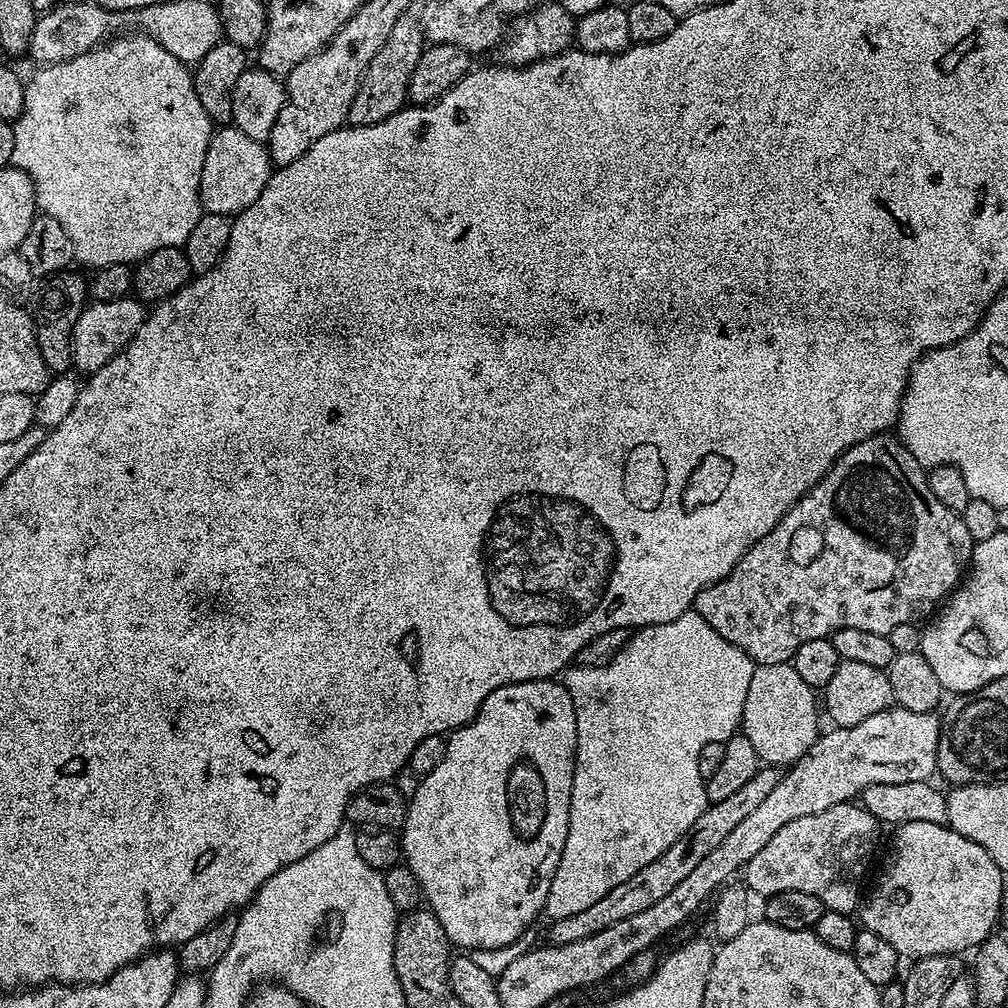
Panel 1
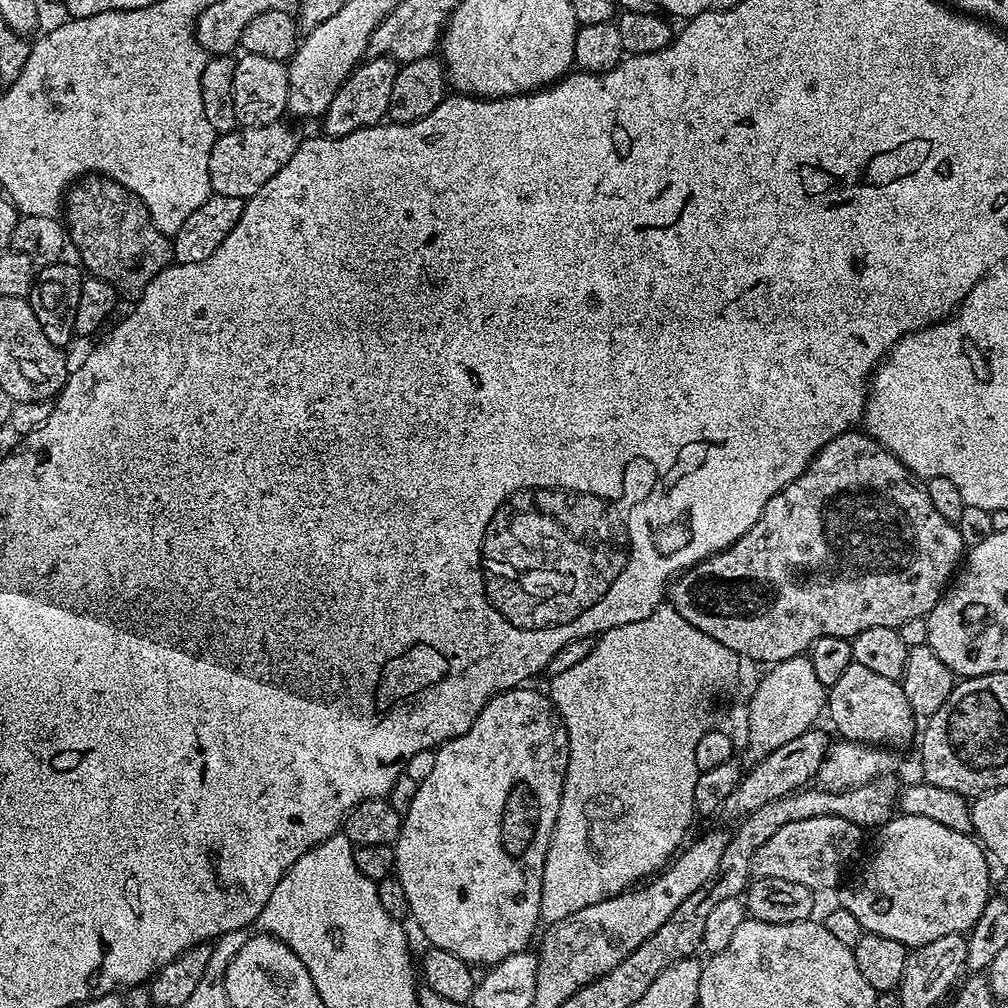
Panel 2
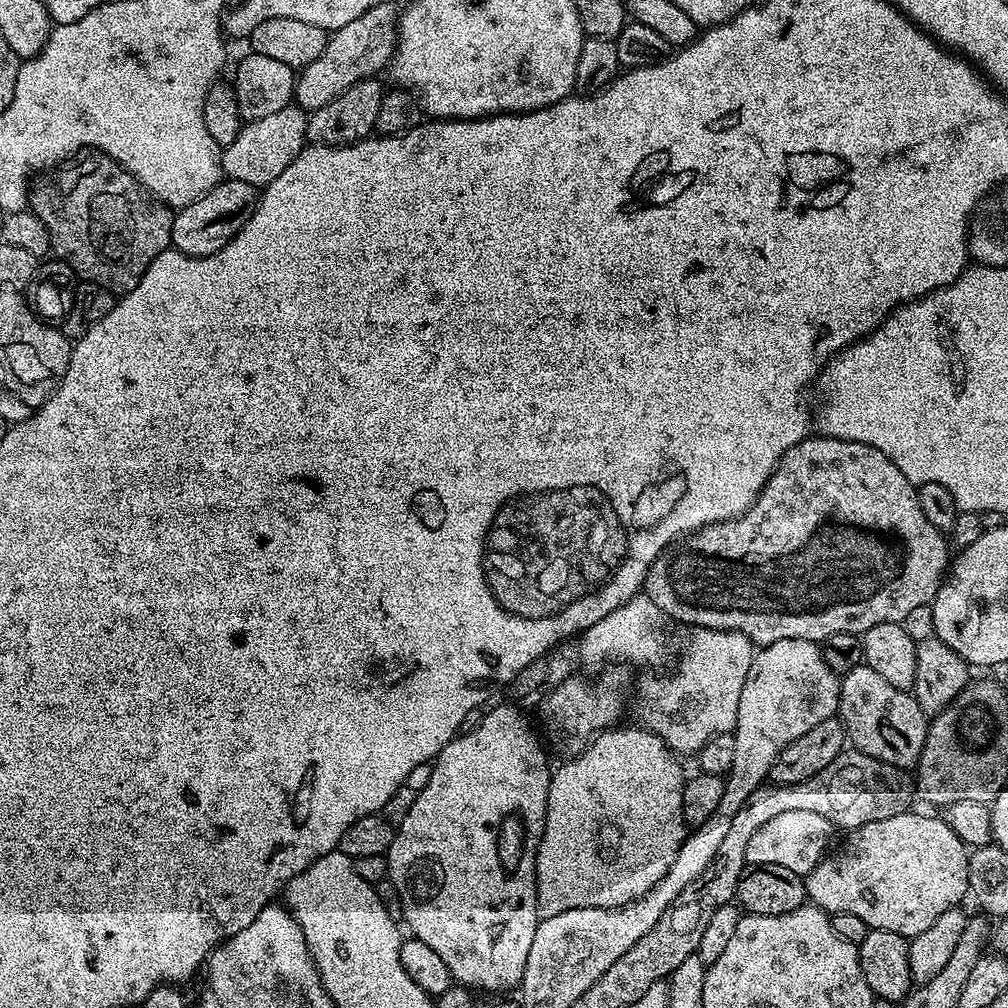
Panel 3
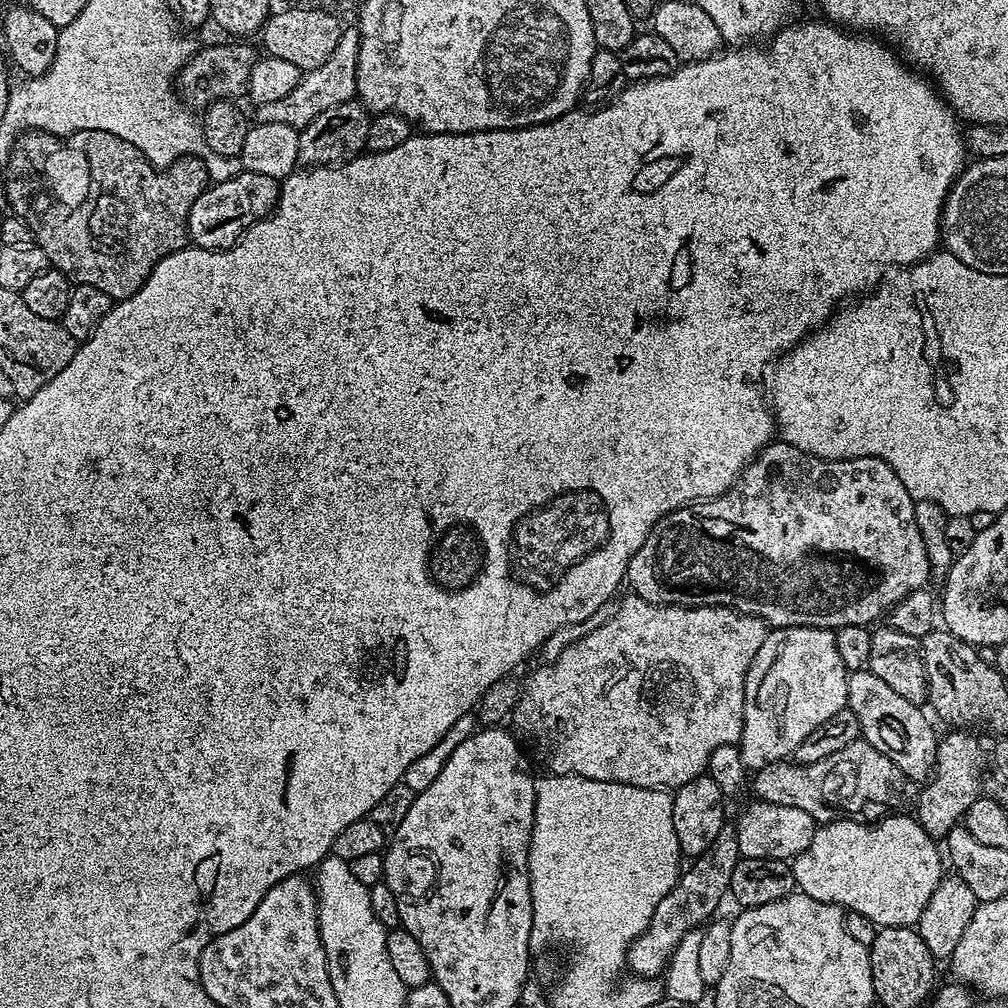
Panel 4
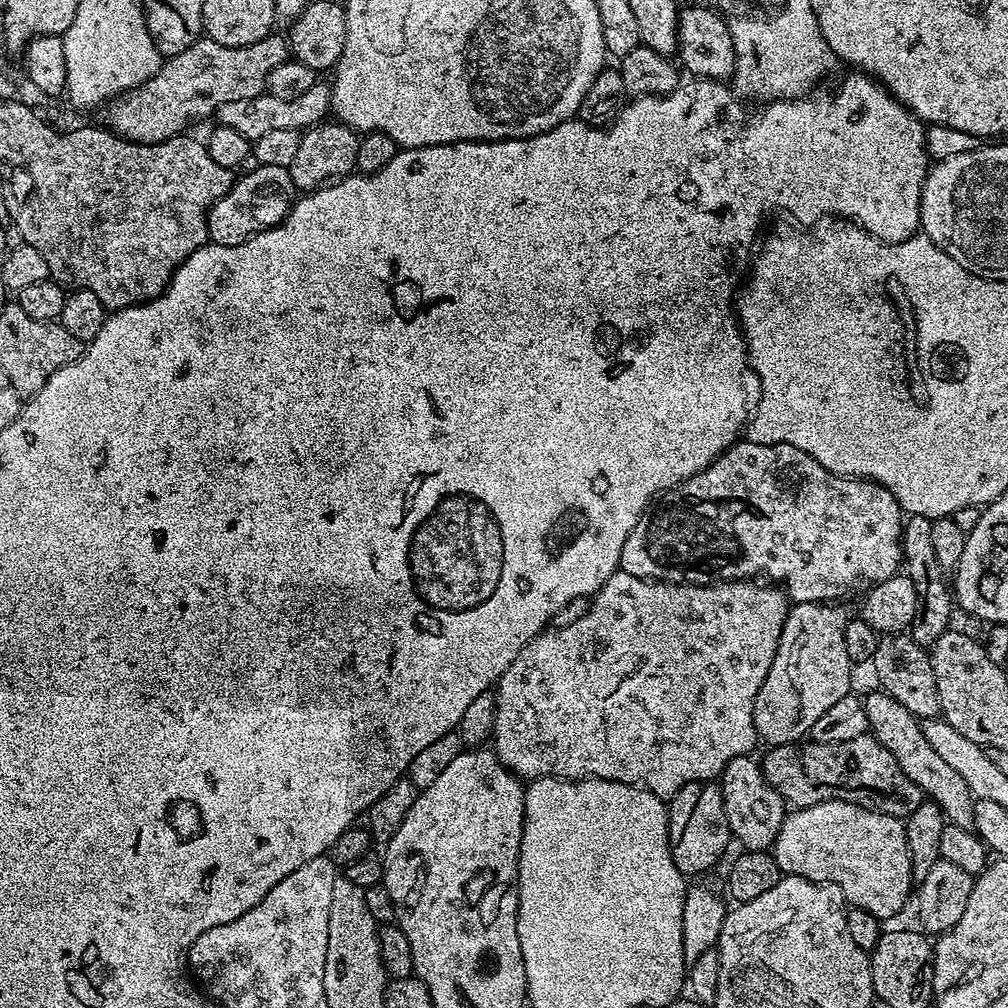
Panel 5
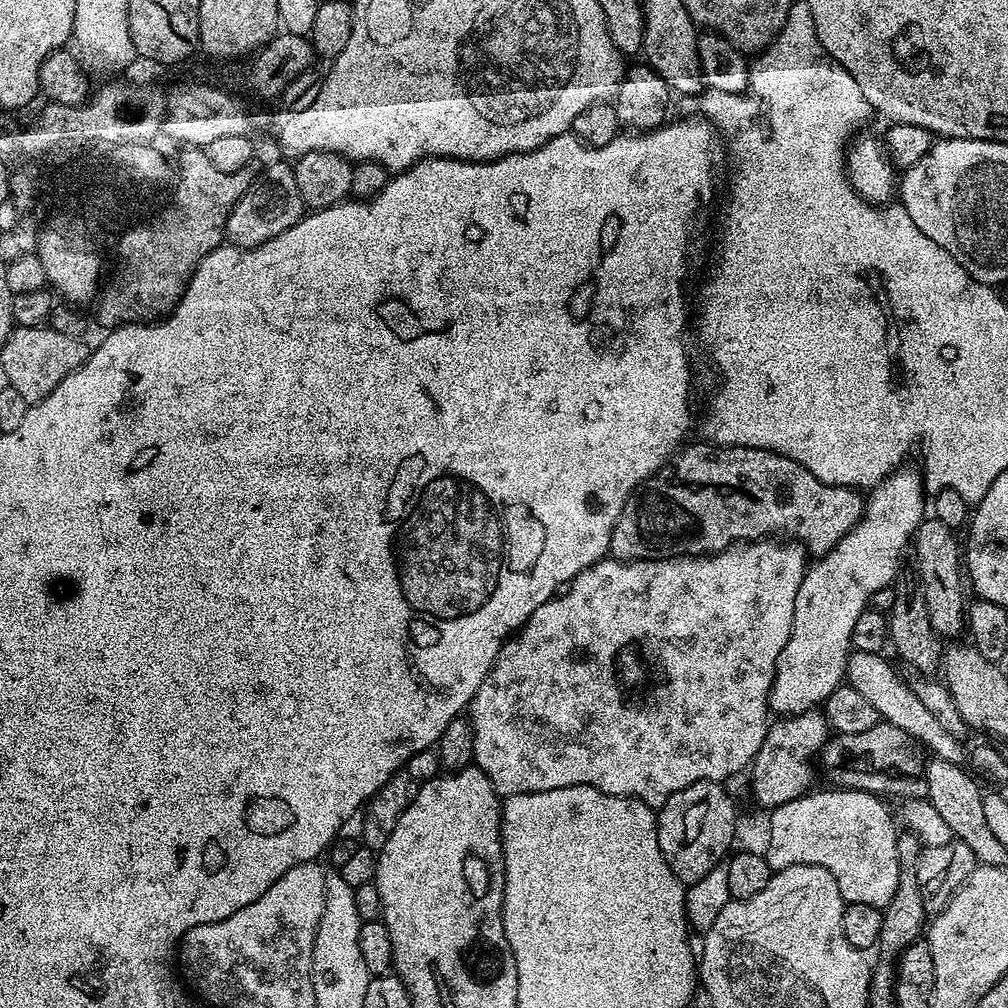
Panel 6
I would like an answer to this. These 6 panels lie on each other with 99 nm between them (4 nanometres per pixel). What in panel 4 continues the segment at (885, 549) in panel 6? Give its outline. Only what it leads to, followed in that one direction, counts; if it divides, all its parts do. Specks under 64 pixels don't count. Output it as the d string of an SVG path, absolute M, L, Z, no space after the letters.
M814 626L772 628L762 646L758 646L758 654L754 654L754 662L750 662L750 670L746 674L744 721L738 745L746 768L755 770L789 759L798 750L798 746L806 742L806 734L818 730L826 718L831 718L833 714L838 714L838 710L848 707L849 675L848 669L842 666L833 629Z

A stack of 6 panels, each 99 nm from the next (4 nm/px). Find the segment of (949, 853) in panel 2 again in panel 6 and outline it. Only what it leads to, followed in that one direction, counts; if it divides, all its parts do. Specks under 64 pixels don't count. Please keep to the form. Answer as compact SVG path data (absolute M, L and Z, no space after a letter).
M854 788L828 790L832 792L809 791L794 798L770 812L770 846L767 852L768 865L773 870L809 864L822 866L822 870L830 870L834 874L834 882L838 882L838 890L842 894L845 905L861 904L874 906L883 910L894 898L894 890L898 890L898 874L900 873L900 855L898 854L898 827L892 821L888 808L879 795L870 792L857 792Z

